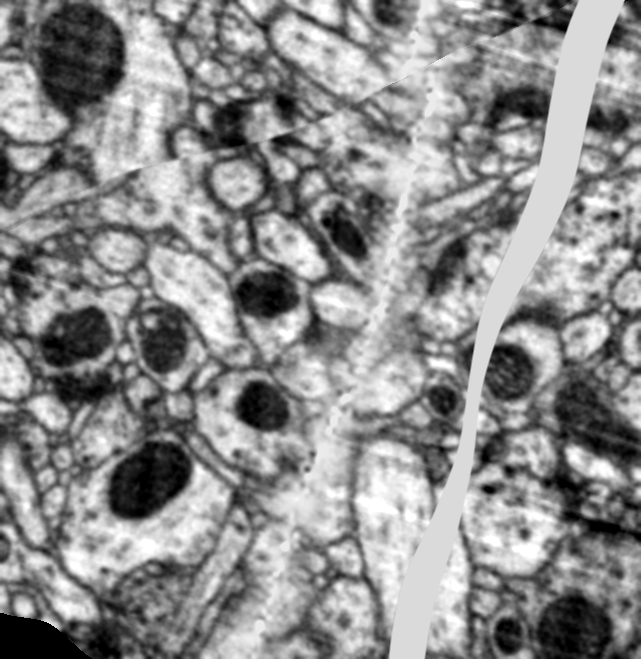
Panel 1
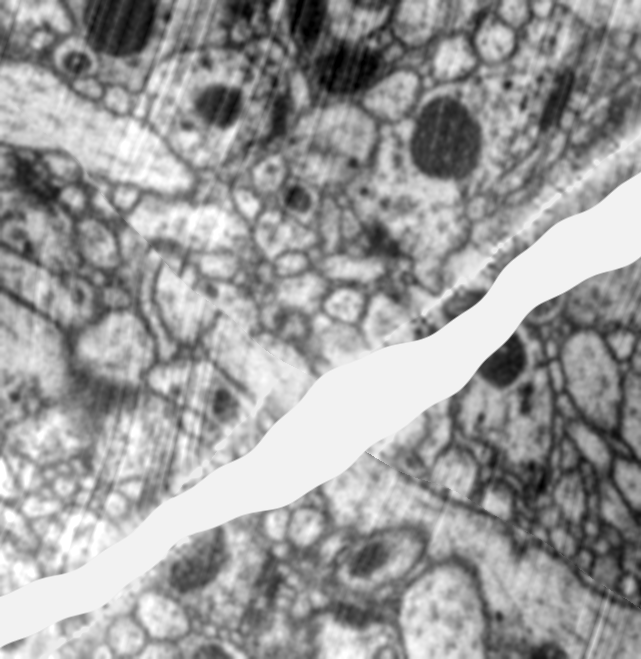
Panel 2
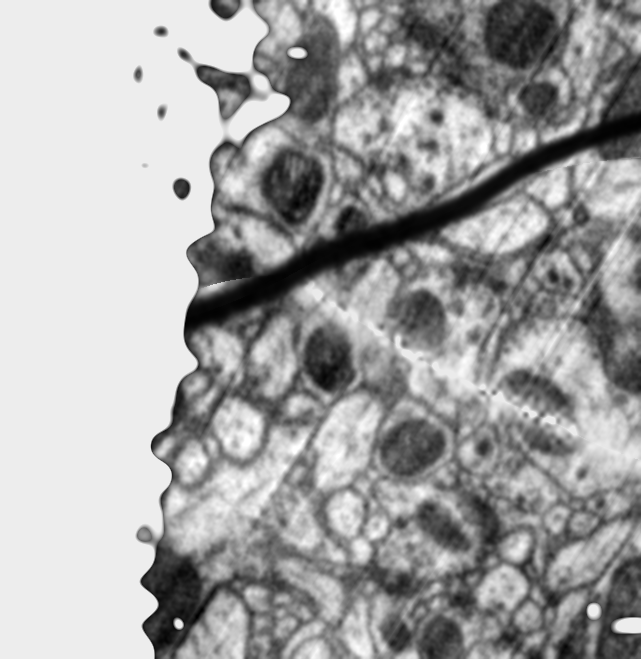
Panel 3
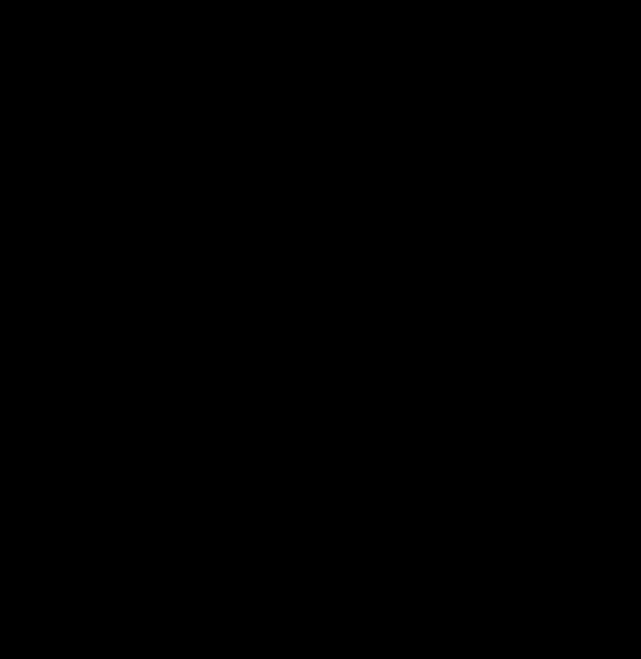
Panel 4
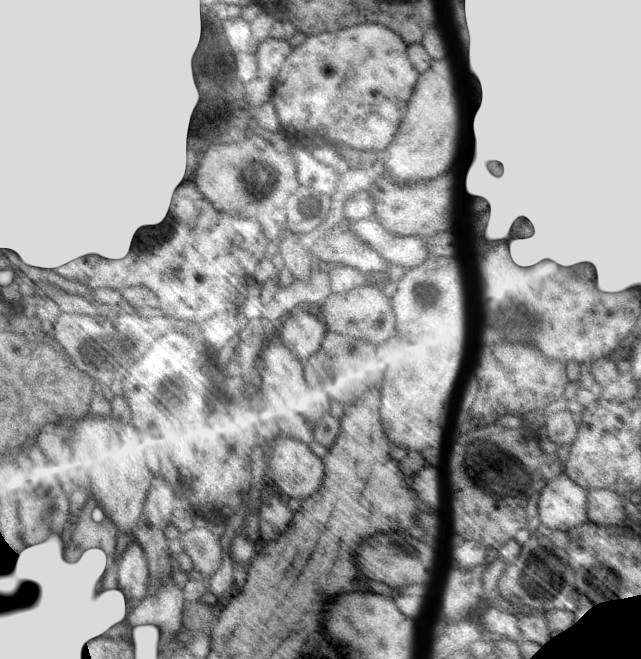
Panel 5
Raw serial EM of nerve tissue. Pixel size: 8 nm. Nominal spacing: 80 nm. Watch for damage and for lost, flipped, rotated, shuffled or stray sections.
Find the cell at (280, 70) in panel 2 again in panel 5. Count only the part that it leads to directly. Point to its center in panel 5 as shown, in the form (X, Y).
(273, 51)

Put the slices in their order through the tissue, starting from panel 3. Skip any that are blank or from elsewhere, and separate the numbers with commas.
3, 1, 5, 2

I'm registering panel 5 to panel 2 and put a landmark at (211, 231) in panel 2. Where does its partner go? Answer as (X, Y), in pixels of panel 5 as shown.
(411, 217)

